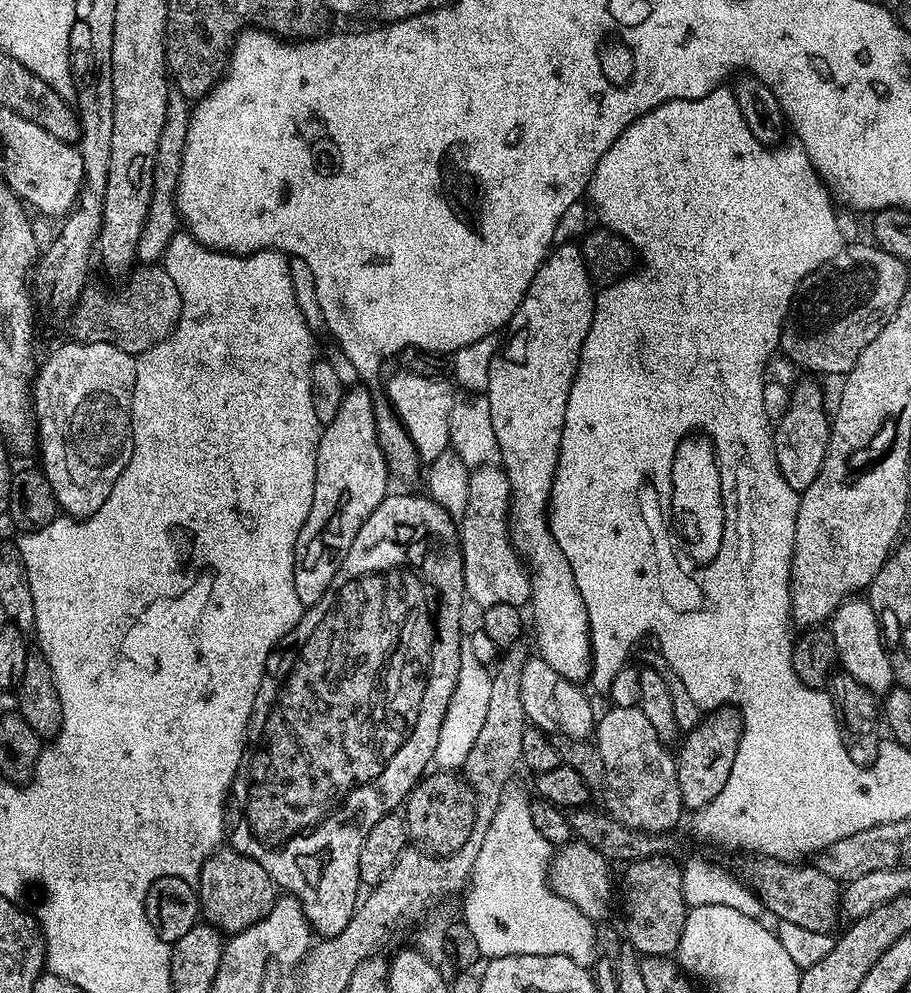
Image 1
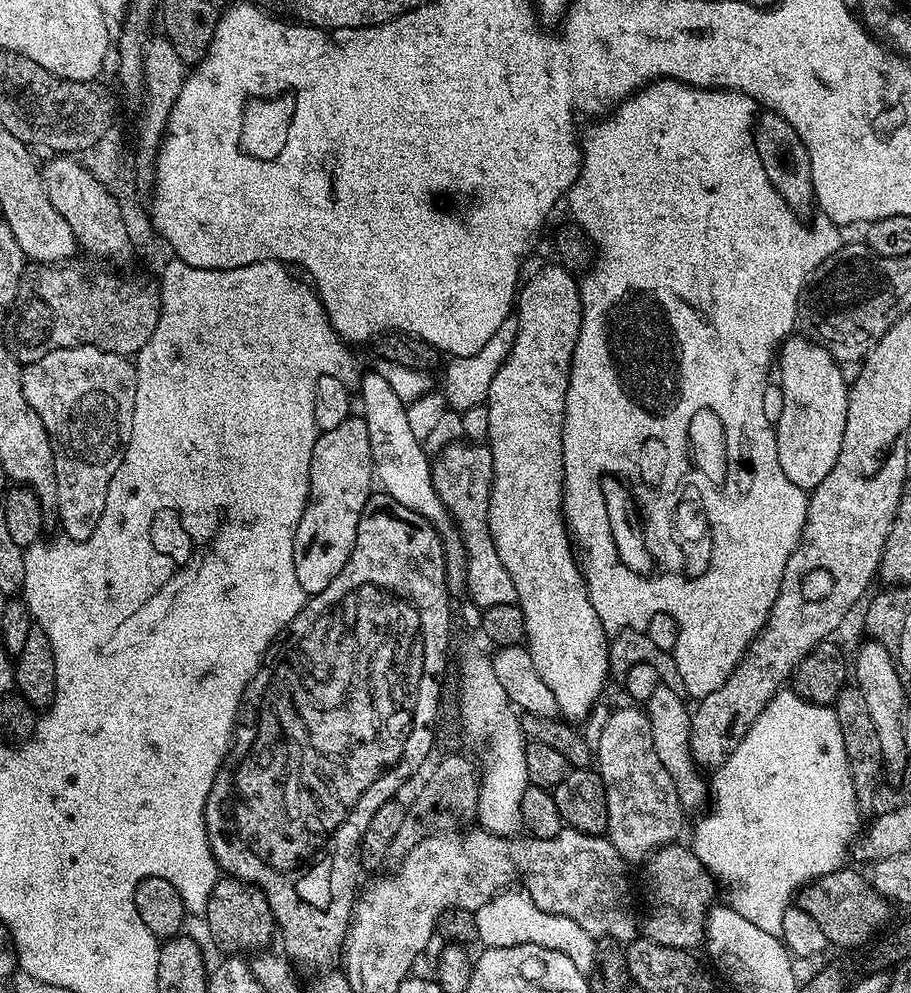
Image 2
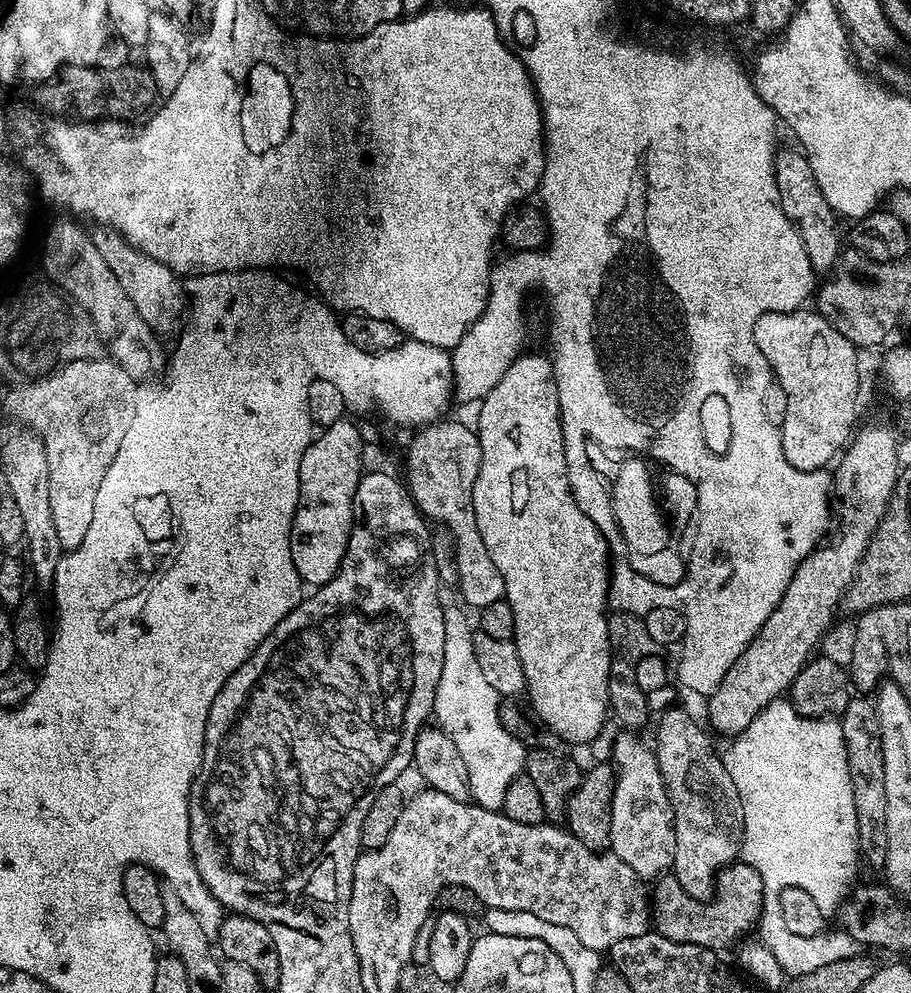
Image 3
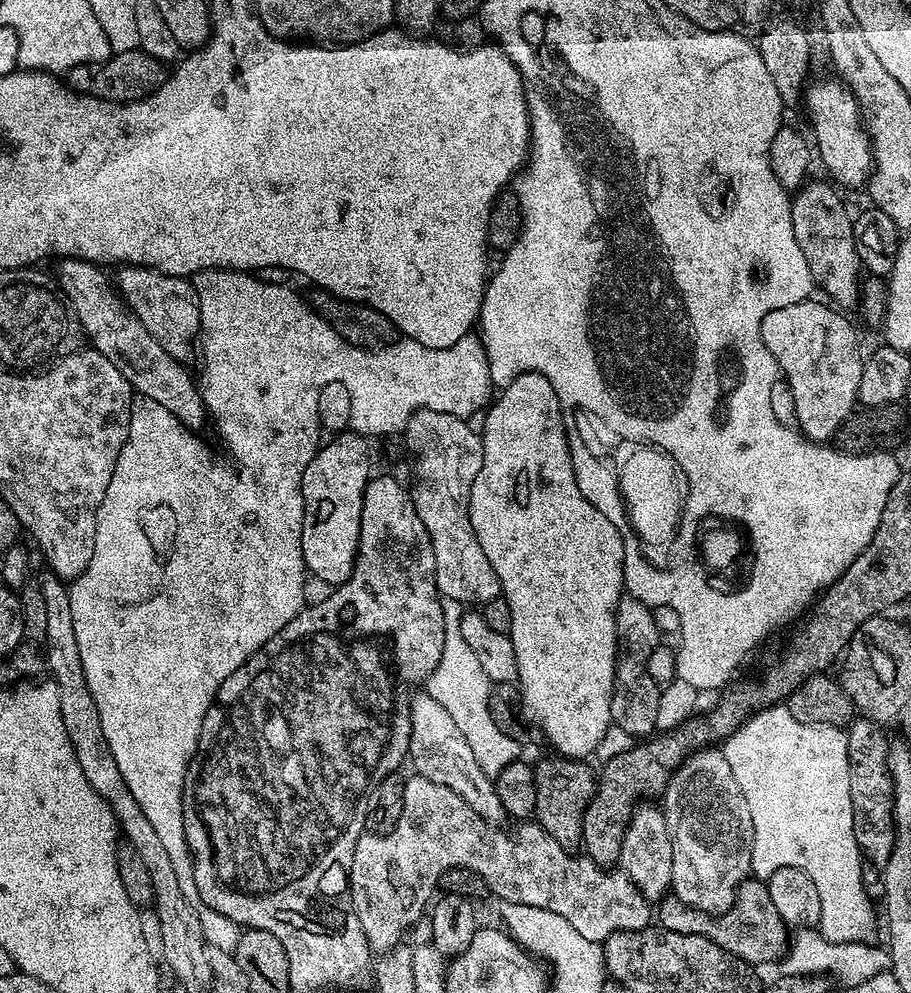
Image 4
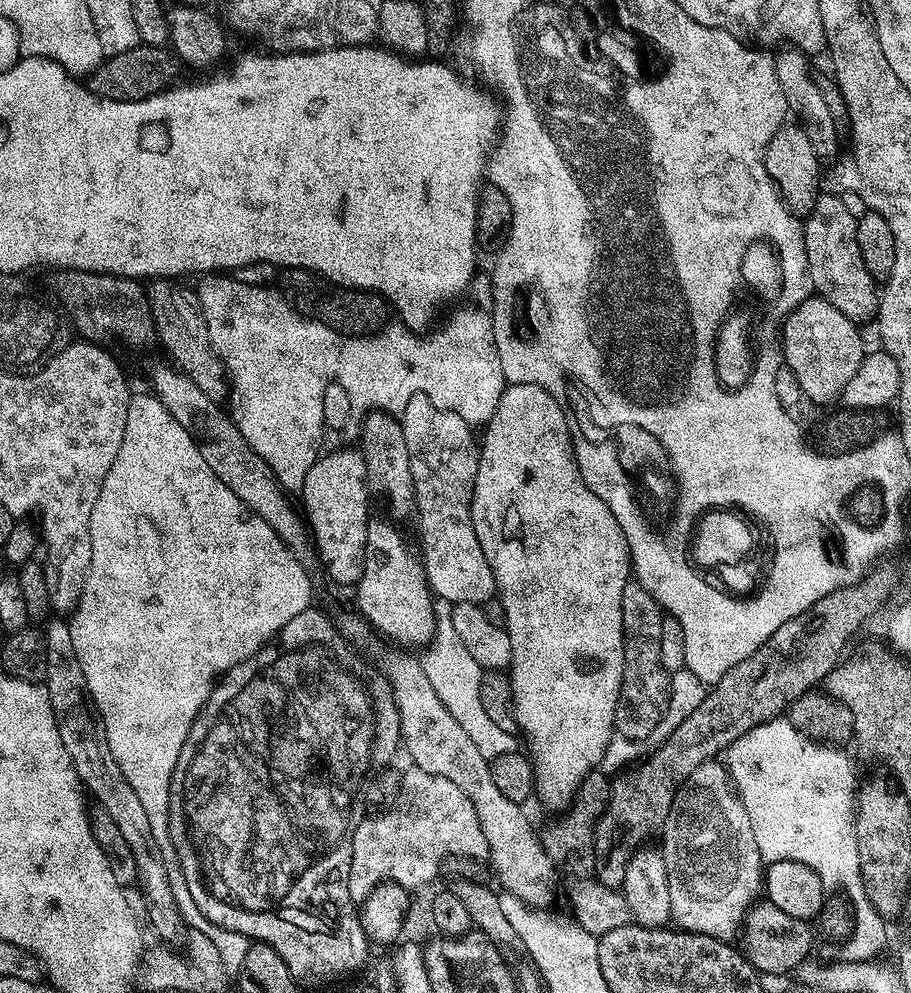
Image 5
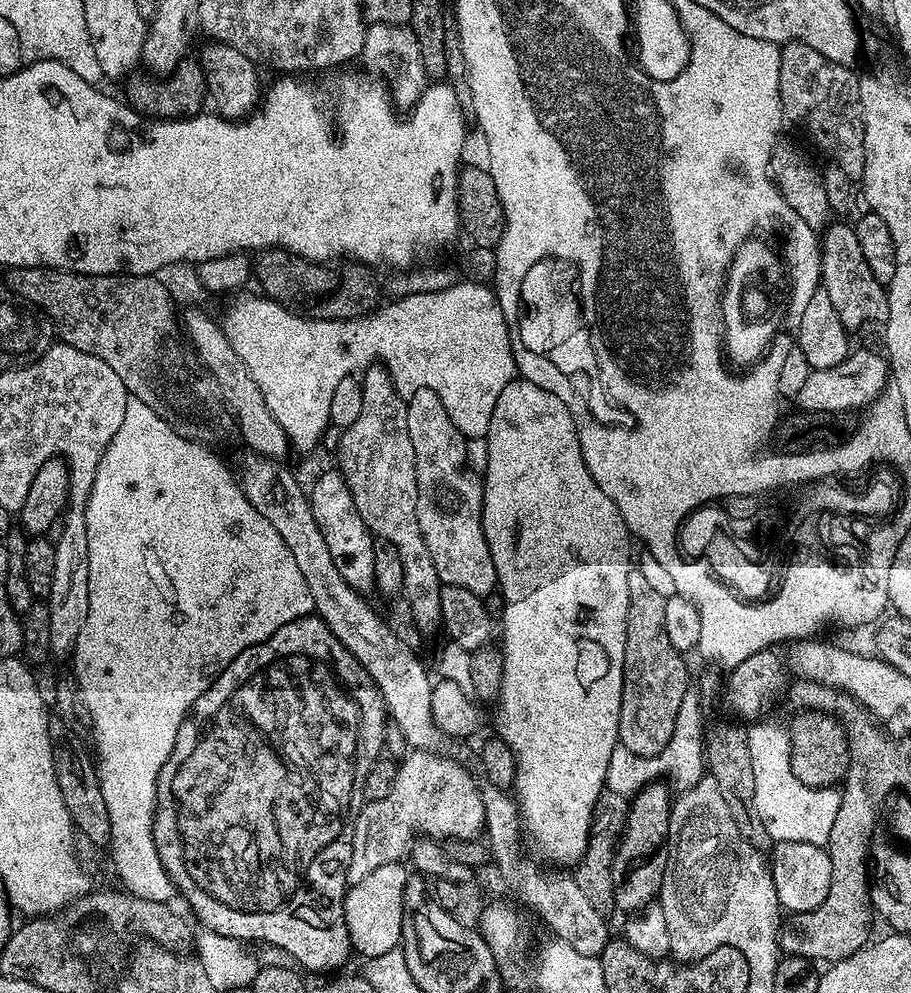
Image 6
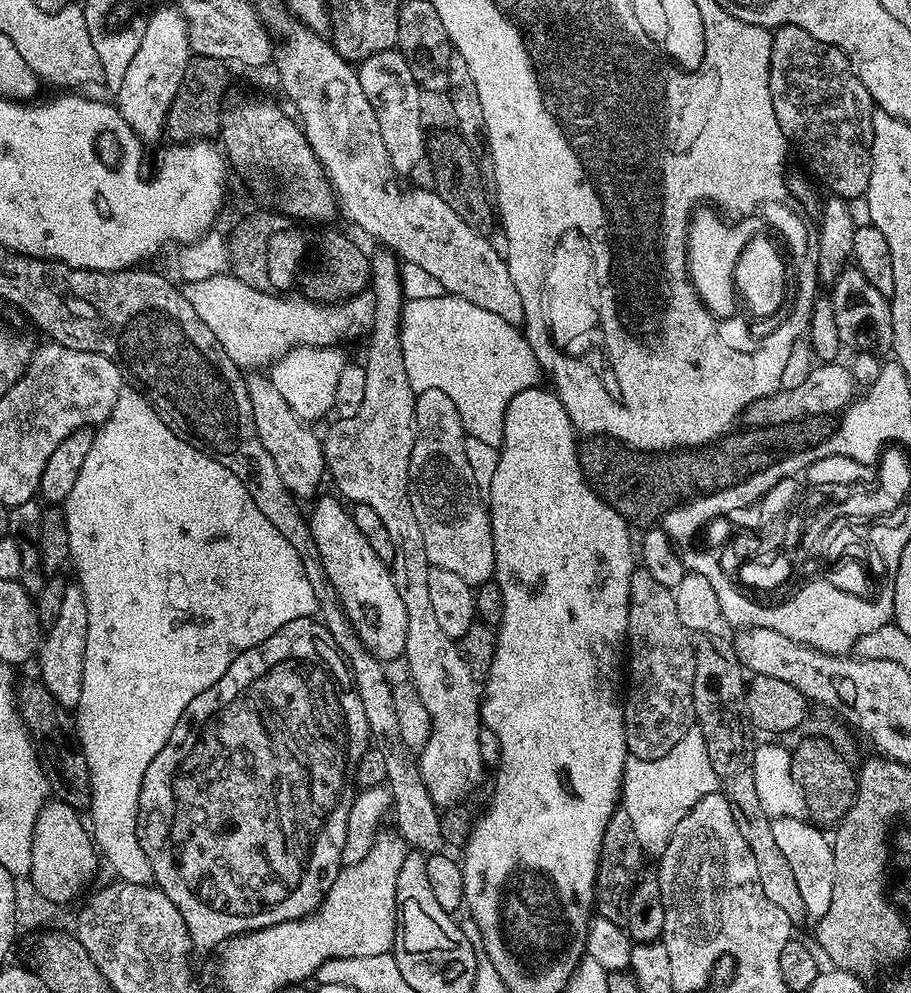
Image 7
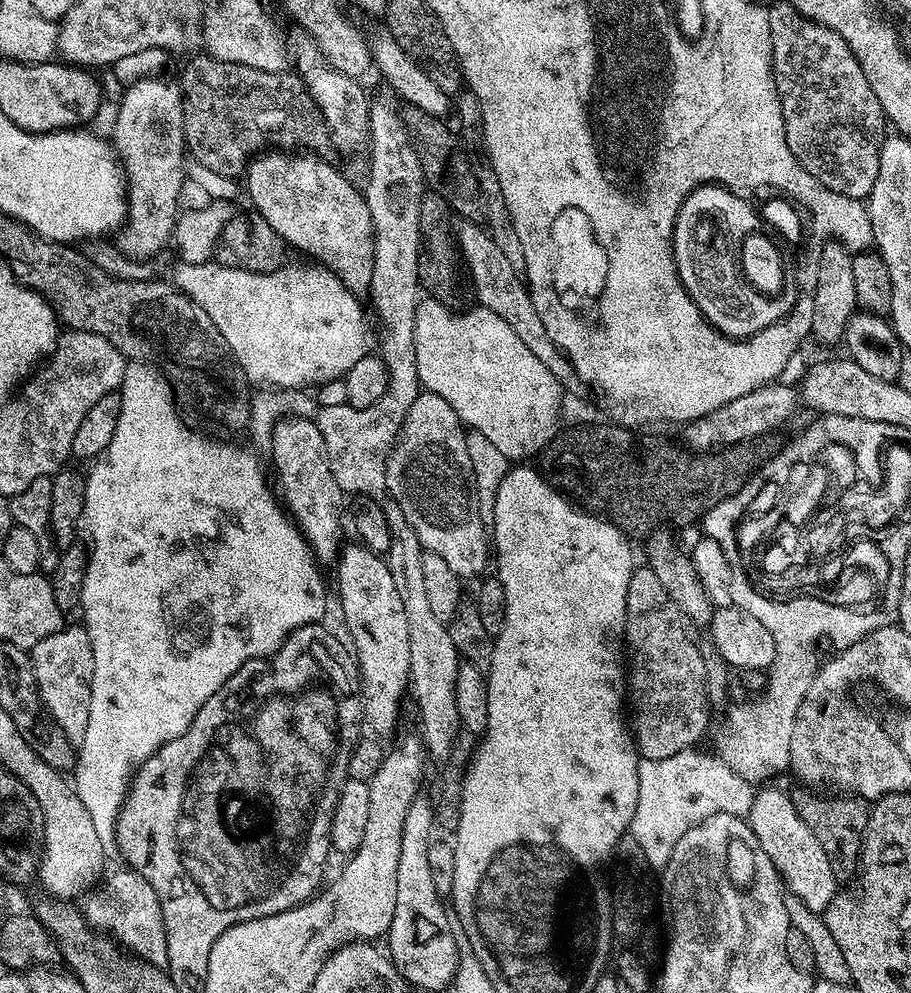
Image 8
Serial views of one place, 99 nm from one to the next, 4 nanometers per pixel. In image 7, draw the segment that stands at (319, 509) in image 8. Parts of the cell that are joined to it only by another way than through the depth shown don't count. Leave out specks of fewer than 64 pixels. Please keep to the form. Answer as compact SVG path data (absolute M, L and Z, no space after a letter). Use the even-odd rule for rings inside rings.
M249 375L247 382L250 406L254 406L254 426L258 430L258 438L262 438L262 446L266 446L270 458L274 458L274 466L278 466L278 474L282 474L282 482L288 491L301 501L308 499L311 501L321 491L320 483L326 480L324 446L321 437L318 432L316 436L315 430L312 429L315 427L300 420L298 414L294 414L294 410L286 406L286 398L282 398L282 394L274 390L271 379L267 375Z

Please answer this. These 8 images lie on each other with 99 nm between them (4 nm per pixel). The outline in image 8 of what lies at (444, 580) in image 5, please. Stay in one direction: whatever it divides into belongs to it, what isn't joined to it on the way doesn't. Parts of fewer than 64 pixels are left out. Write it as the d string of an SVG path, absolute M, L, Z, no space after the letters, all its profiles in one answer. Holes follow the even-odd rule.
M425 391L414 398L414 406L410 406L400 428L400 437L386 462L386 486L390 499L398 502L398 510L402 510L406 522L414 526L414 534L418 534L418 542L425 553L438 554L438 558L442 558L442 562L446 562L458 577L481 575L479 572L490 564L490 540L486 535L486 525L480 520L475 478L467 453L466 429L446 398Z

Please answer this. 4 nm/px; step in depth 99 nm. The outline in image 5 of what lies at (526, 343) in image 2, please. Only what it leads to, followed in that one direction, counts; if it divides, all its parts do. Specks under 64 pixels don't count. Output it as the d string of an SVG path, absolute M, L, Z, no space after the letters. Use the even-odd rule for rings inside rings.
M508 384L502 398L498 398L498 410L489 418L483 429L484 440L479 441L480 461L472 495L472 521L474 534L482 542L482 554L490 562L490 570L496 579L496 591L502 606L506 606L506 627L512 647L512 706L516 713L517 729L528 739L527 755L536 775L535 795L548 804L571 805L576 799L580 784L593 770L600 768L606 754L606 746L612 740L616 727L616 703L620 697L620 683L624 673L624 627L622 626L622 590L630 582L632 558L628 543L618 526L618 518L610 514L610 506L586 486L576 461L576 449L572 446L573 429L568 422L564 407L546 390L529 384Z

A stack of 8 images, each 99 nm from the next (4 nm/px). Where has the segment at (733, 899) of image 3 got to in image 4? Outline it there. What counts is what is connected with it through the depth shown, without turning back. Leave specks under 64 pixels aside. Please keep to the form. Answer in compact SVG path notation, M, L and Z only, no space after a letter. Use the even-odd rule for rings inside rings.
M763 879L743 880L731 908L727 908L717 916L687 908L678 897L671 894L659 901L658 908L660 908L659 927L678 934L698 934L710 938L730 954L745 960L749 966L772 964L783 952L785 954L789 947L790 929L778 914L778 910L774 910L767 883Z

